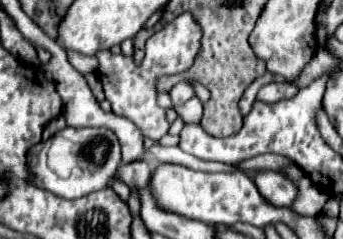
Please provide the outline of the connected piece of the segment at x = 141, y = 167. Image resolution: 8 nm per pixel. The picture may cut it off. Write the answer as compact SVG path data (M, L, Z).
M135 159L133 163L123 163L117 171L115 177L123 179L127 185L137 185L137 187L147 187L149 183L151 169L143 159Z

